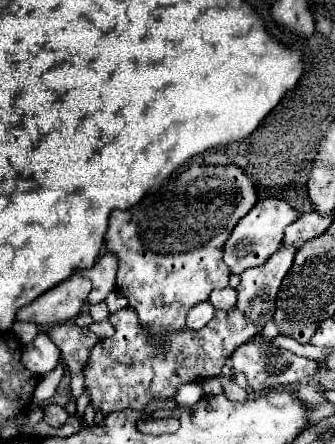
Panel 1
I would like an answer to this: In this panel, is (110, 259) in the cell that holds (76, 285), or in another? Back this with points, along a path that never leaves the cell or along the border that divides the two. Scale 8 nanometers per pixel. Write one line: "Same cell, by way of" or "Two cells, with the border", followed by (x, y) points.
Two cells, with the border (76, 273), (89, 278), (90, 283), (93, 285), (93, 289), (86, 299), (87, 305)

